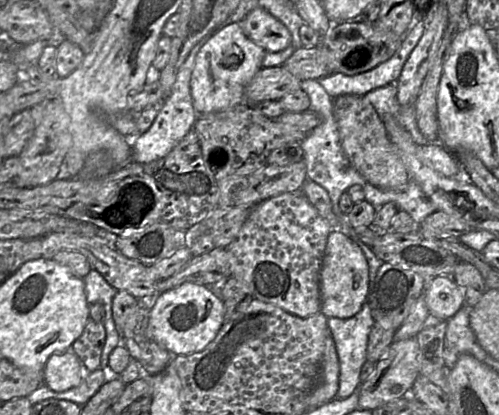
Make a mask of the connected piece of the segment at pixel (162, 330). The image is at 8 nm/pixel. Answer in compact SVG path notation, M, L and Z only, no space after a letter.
M185 282L153 298L147 336L173 356L190 355L204 350L224 322L223 299L218 298L208 286Z

